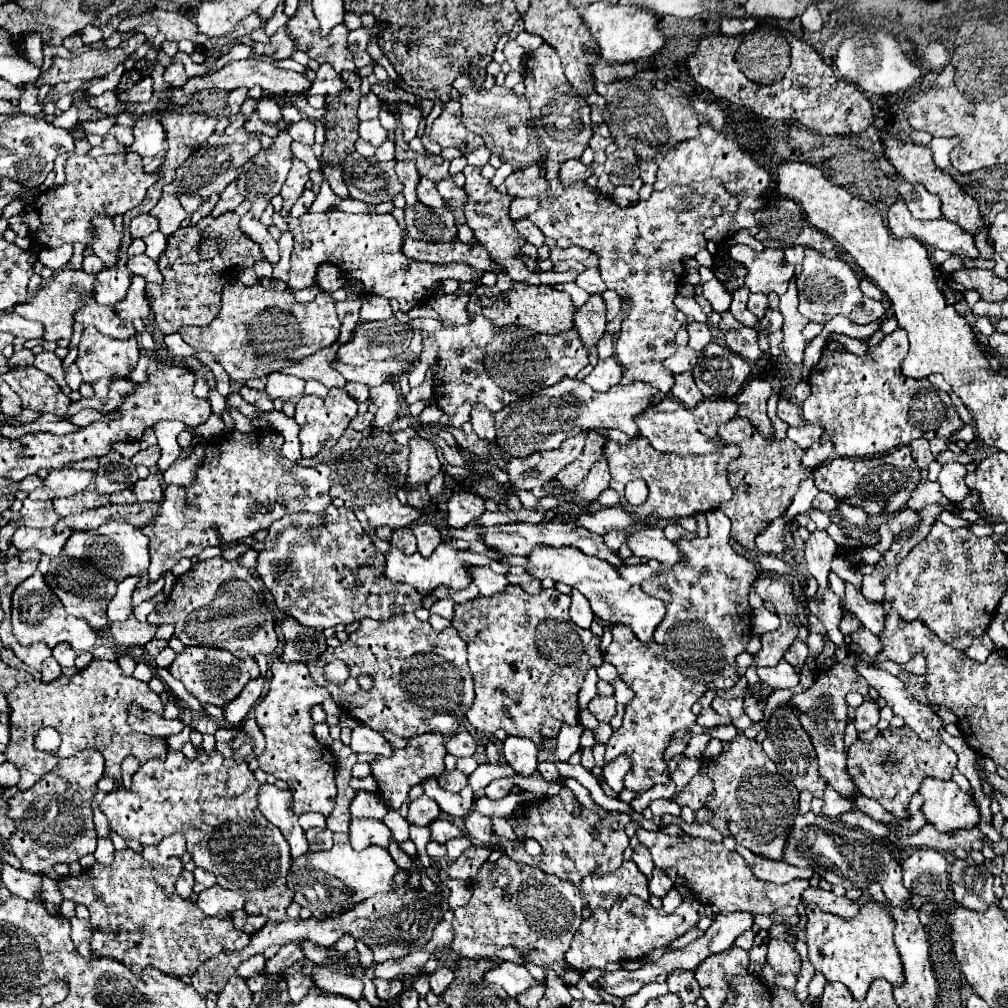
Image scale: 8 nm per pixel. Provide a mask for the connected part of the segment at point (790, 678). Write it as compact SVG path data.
M781 660L777 666L771 666L771 668L759 666L757 674L759 674L761 682L771 686L773 690L777 690L777 688L795 688L799 684L799 672L793 666L789 666L785 660Z

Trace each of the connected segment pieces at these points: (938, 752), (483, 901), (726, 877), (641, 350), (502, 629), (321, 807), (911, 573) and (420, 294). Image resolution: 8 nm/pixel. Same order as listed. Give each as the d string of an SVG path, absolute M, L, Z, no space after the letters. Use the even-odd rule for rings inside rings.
M891 728L889 736L881 732L875 740L857 740L847 750L847 772L855 780L861 794L877 800L887 812L897 818L905 818L905 808L911 796L917 792L923 778L951 780L953 766L957 764L957 754L943 740L919 740L919 736L907 728Z
M501 856L497 862L485 862L475 880L471 880L471 900L467 906L455 910L455 920L453 920L453 932L455 938L451 942L451 950L457 956L469 958L469 960L495 960L497 950L505 946L513 946L521 952L525 962L537 964L541 968L551 968L557 972L557 976L565 982L575 986L581 980L581 972L573 970L565 962L565 952L571 946L573 934L577 932L581 924L581 910L583 910L583 896L579 888L567 880L561 880L557 876L545 874L539 868L515 862L507 856Z
M643 828L637 830L637 838L641 844L649 848L657 868L661 870L675 868L677 874L687 880L687 888L693 894L693 898L699 900L701 904L717 906L721 914L729 914L735 910L743 910L743 912L747 910L751 914L771 914L785 906L797 906L801 902L801 892L809 888L807 880L791 880L781 886L759 880L751 872L743 856L723 848L721 842L693 838L685 832L681 836L669 836L665 832L649 832Z
M537 164L529 166L525 170L515 170L505 180L507 194L511 194L515 198L537 198L539 200L537 212L529 214L527 218L545 236L551 236L551 238L565 236L575 246L585 248L585 250L589 248L591 252L595 252L599 256L599 272L603 276L603 282L607 284L607 288L615 290L617 296L621 298L621 302L625 304L625 308L623 308L625 318L623 318L621 330L615 338L615 356L617 356L619 364L625 368L621 384L631 384L635 380L649 382L651 386L655 386L659 390L655 404L659 400L663 400L663 396L671 390L671 384L673 384L673 380L671 380L673 374L661 366L661 360L669 358L677 352L675 334L681 328L681 324L675 320L677 308L675 308L673 300L677 296L677 282L683 276L681 260L685 256L695 256L701 248L705 248L704 232L709 226L713 226L715 216L721 215L725 209L723 204L719 204L717 200L713 200L707 194L705 182L707 180L689 184L689 186L671 186L661 192L654 191L649 200L645 200L645 202L637 202L633 206L619 208L617 204L613 204L611 198L591 192L583 182L577 182L577 184L565 188L565 186L561 186L561 182L557 178L545 180L543 176L539 176Z
M507 586L493 596L477 596L465 604L455 606L455 618L451 624L459 636L467 642L469 670L475 680L475 702L467 712L469 724L483 732L495 734L503 728L509 736L523 736L541 744L543 738L553 738L553 722L577 724L579 704L577 694L587 676L587 670L595 664L603 664L603 652L599 648L599 636L591 630L579 628L569 618L571 596L561 594L555 588L541 590L539 594L527 594L521 586Z
M275 660L273 666L273 678L271 688L267 696L261 700L261 704L255 708L255 718L259 728L265 734L267 746L261 752L259 766L267 774L273 774L275 778L283 778L293 794L293 812L297 816L305 812L319 812L323 816L329 816L335 806L337 786L335 786L335 772L333 772L333 758L331 752L321 746L313 734L313 718L311 708L315 704L321 704L325 698L329 698L327 688L317 686L305 664L301 662L281 662Z
M935 522L925 540L917 544L885 580L885 600L903 620L921 620L941 642L965 652L971 642L985 634L1003 590L1007 556L991 538L977 538L969 528L949 528Z
M293 158L293 166L287 174L287 180L281 188L281 196L285 200L283 204L283 218L287 220L288 228L295 238L295 250L291 258L291 270L289 270L289 286L293 290L313 286L317 266L329 262L341 268L345 278L359 280L365 286L365 292L379 294L387 300L395 298L401 306L401 312L409 312L413 306L429 300L433 296L435 286L441 280L453 278L457 282L479 282L481 272L469 268L467 264L429 264L429 262L415 262L403 256L401 242L405 232L397 226L397 220L391 214L347 214L341 210L327 211L323 213L307 213L300 218L291 218L291 204L299 198L303 192L305 180L309 178L309 168ZM309 240L311 246L305 248L303 242Z

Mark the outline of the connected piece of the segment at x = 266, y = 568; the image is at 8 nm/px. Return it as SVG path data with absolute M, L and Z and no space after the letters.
M333 504L325 508L325 516L295 514L285 516L283 520L275 520L275 524L269 526L265 548L259 552L257 560L257 572L265 582L265 586L269 588L269 592L273 594L277 608L293 616L299 624L311 628L333 628L337 624L351 624L363 618L389 620L397 614L415 612L423 608L425 596L421 596L409 584L387 582L379 570L381 566L383 566L383 552L375 548L371 536L365 534L353 510L335 508Z

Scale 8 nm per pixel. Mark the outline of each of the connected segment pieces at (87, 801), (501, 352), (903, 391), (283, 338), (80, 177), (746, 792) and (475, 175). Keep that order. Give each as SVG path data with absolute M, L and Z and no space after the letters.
M95 748L79 750L59 763L43 780L25 792L17 792L9 800L9 816L17 824L17 832L11 838L11 850L21 860L23 870L33 874L49 872L57 862L75 862L85 854L91 854L97 846L97 834L93 826L91 802L95 796L95 784L103 776L103 754Z
M467 294L433 296L429 304L441 316L441 328L433 332L439 344L437 372L433 376L433 394L435 394L435 402L449 416L449 426L461 428L467 420L471 420L471 408L475 404L483 404L495 414L507 404L523 396L529 396L531 392L537 392L539 388L557 384L563 376L575 378L577 372L583 366L587 366L587 350L583 348L583 344L579 344L579 334L575 332L575 328L561 334L530 334L525 327L497 327L484 316L467 312Z
M901 326L887 334L877 346L869 348L863 356L849 354L837 340L827 342L821 360L809 374L811 396L803 402L803 418L823 428L821 442L831 442L837 456L867 458L873 454L883 454L897 446L909 446L917 438L949 440L955 430L963 428L963 420L955 412L947 392L935 388L929 380L915 380L899 372L899 364L907 354L907 348L907 332Z
M263 278L253 286L243 286L239 280L225 284L219 314L207 326L179 328L179 334L191 348L207 350L223 366L231 382L243 382L295 366L309 354L331 346L339 336L339 326L331 294L321 292L313 302L299 304L285 282Z
M135 152L99 158L71 154L65 162L65 184L41 192L31 204L27 204L21 214L23 224L27 224L29 238L39 248L57 248L65 242L89 244L97 234L93 226L93 218L97 214L117 216L133 210L143 202L147 188L161 176L163 172L159 170L145 172L141 156Z
M739 734L731 742L729 750L725 754L717 756L709 764L709 778L715 784L715 796L709 798L709 802L707 802L707 808L711 808L715 812L715 820L711 820L709 824L717 826L723 834L725 834L725 824L727 824L727 828L733 832L737 844L749 848L753 854L773 858L773 860L781 860L785 838L787 838L789 828L793 826L793 820L799 812L799 790L785 776L779 776L775 764L763 752L761 744Z
M465 166L463 170L465 174L465 192L469 196L467 204L465 204L465 220L467 220L467 226L475 232L475 238L477 242L489 252L491 260L495 264L503 266L504 271L498 273L496 286L500 291L507 291L511 289L513 282L523 282L531 285L549 284L549 286L555 286L555 284L563 284L563 282L573 282L579 272L577 270L565 270L565 272L537 272L532 273L521 260L521 246L525 244L523 236L519 236L519 232L515 232L515 228L511 228L511 218L509 218L509 204L511 204L511 196L507 194L499 194L497 188L489 186L489 180L485 180L481 176L481 168L479 166Z

